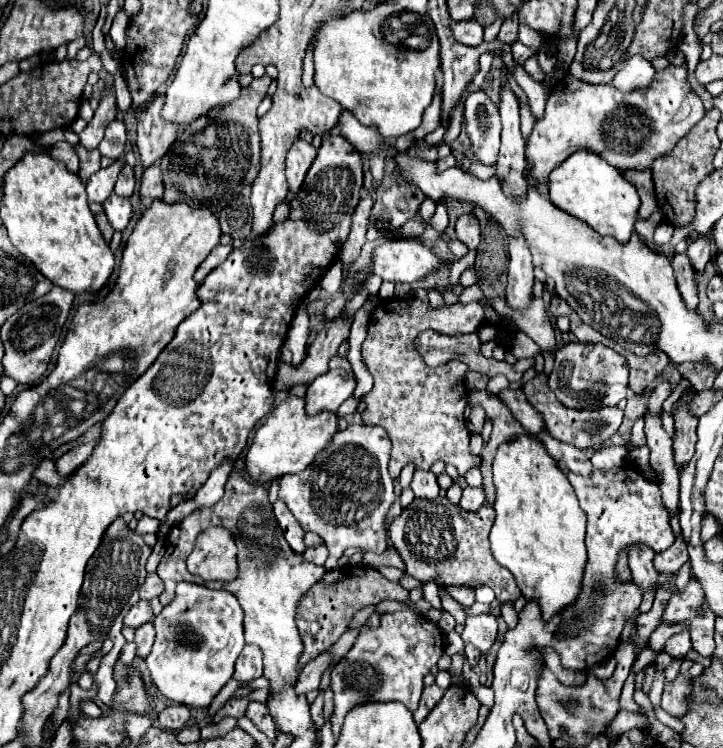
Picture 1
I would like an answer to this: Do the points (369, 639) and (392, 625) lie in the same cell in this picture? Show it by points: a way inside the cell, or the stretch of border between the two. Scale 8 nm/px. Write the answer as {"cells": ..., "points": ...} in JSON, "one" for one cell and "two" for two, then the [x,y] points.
{"cells":"one","points":[[369,638]]}

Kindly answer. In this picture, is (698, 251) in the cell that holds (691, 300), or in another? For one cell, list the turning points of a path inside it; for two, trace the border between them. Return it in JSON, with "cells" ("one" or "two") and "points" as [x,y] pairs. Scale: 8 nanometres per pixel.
{"cells":"two","points":[[687,252],[690,262],[692,263],[692,268],[694,268],[695,283],[697,283]]}

